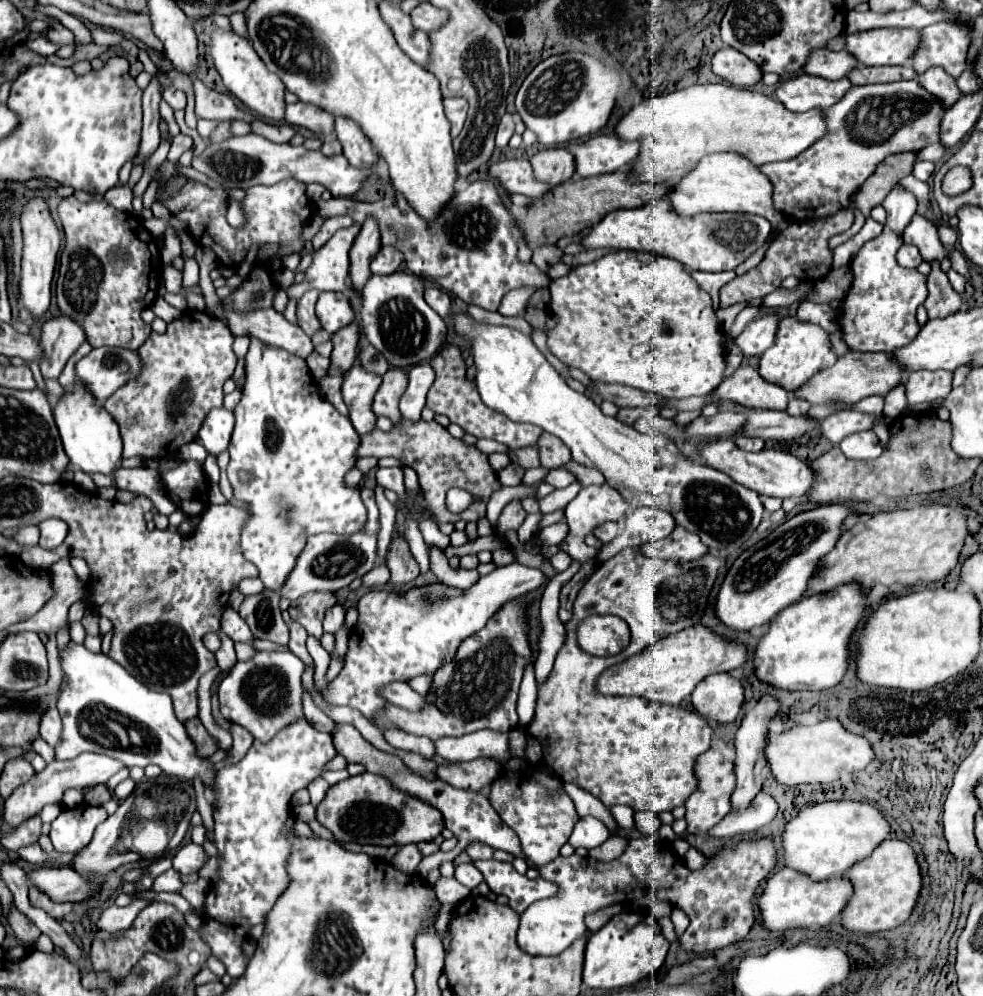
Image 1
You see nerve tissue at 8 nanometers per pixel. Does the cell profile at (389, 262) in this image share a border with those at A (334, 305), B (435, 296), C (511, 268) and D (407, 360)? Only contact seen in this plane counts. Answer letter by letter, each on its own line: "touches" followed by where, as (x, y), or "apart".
A: apart
B: apart
C: touches (396, 248)
D: touches (385, 274)

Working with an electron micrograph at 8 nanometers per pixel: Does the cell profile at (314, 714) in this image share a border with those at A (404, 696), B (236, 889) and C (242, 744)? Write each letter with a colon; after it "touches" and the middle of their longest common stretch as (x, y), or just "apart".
A: apart
B: touches (316, 728)
C: apart

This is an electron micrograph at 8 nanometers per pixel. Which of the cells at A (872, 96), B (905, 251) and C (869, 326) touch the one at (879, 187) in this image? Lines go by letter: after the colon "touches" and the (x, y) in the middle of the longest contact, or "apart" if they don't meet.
A: touches (872, 174)
B: apart
C: touches (888, 192)

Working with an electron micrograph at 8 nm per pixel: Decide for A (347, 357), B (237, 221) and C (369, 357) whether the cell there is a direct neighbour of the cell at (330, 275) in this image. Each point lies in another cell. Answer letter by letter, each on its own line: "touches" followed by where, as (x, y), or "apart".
A: apart
B: apart
C: apart

